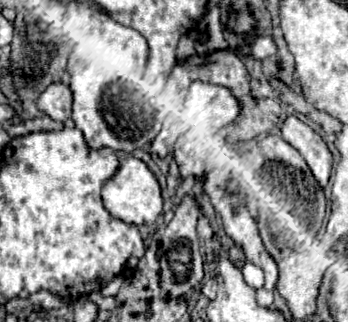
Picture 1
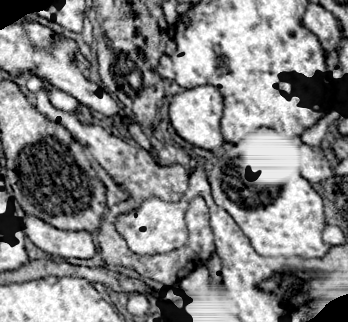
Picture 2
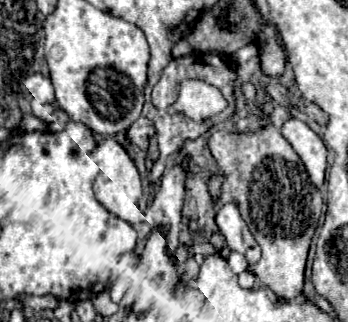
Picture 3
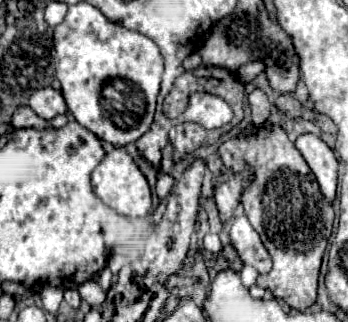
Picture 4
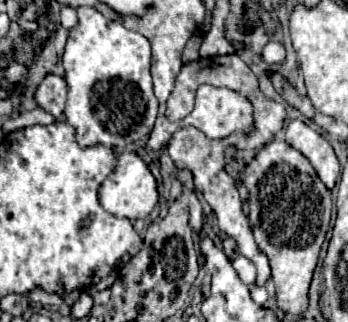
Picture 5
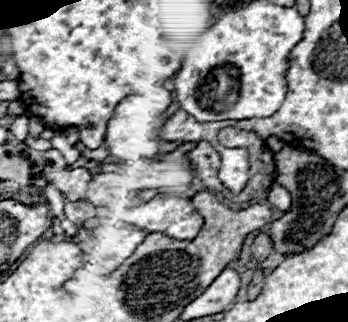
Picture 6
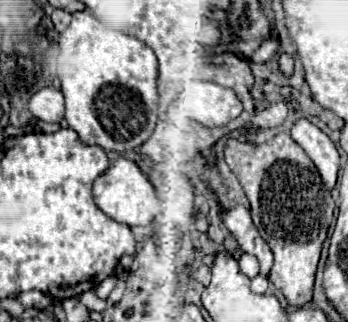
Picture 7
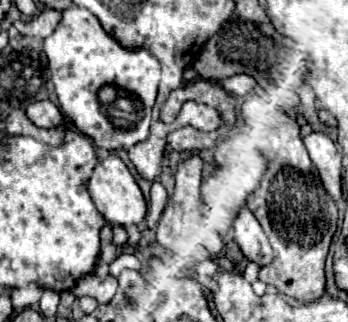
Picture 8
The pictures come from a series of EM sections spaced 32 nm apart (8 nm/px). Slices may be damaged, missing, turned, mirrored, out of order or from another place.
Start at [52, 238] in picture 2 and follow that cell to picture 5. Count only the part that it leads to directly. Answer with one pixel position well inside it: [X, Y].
[315, 148]

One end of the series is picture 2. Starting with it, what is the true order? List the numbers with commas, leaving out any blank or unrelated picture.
2, 5, 1, 7, 3, 4, 6, 8

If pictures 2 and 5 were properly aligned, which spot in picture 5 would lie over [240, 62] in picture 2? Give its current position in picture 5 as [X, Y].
[68, 215]

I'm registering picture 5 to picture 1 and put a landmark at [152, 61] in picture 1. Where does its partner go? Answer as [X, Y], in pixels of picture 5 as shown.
[159, 65]

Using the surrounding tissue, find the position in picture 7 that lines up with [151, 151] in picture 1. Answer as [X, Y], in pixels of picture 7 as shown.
[145, 152]

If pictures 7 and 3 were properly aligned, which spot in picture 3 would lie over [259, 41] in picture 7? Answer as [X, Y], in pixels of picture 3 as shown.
[246, 36]

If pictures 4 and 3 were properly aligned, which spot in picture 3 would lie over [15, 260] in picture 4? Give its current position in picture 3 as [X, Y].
[27, 271]

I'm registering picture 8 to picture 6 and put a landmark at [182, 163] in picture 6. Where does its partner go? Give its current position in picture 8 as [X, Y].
[181, 165]

